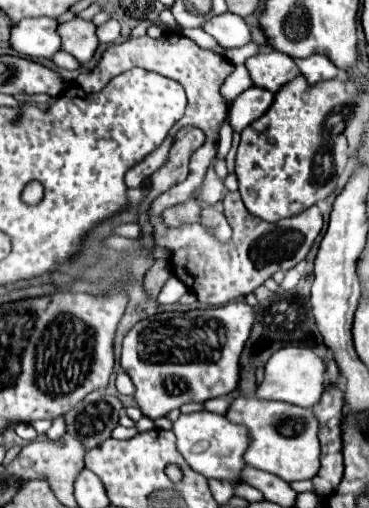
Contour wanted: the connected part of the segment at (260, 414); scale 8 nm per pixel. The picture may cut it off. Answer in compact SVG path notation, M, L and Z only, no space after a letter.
M239 396L231 404L227 418L231 422L243 424L249 428L251 444L245 452L245 462L253 468L265 470L283 478L285 482L293 480L311 480L319 470L319 422L309 408L293 406L287 402L273 402L261 398Z

